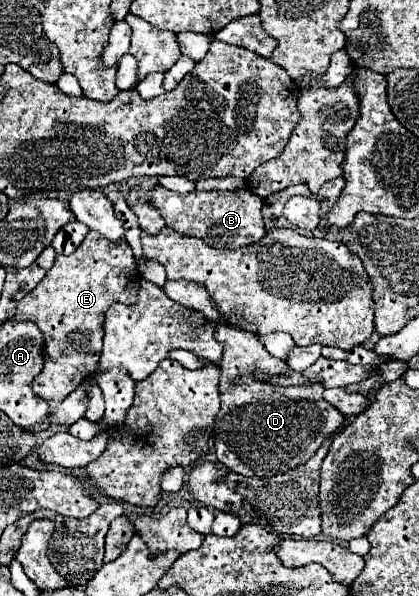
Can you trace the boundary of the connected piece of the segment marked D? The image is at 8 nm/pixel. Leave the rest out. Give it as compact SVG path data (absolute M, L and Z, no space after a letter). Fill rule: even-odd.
M218 323L216 337L224 345L224 357L218 363L222 371L222 409L214 421L218 463L244 477L272 477L306 463L320 449L324 439L336 433L346 421L338 413L338 409L322 401L324 387L276 387L256 381L252 377L252 371L262 367L266 367L264 371L276 371L276 367L286 367L286 363L264 355L266 349L262 349L262 343L254 333L230 327L226 323ZM274 393L282 397L270 397Z

